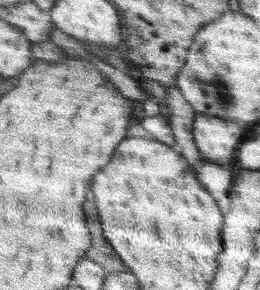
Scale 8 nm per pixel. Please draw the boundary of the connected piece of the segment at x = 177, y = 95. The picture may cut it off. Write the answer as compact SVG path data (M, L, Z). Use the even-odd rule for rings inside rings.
M179 86L167 88L166 105L170 109L170 121L176 134L177 146L183 148L185 158L197 168L205 163L205 156L202 154L199 145L195 140L194 126L197 112L195 107L187 100Z

